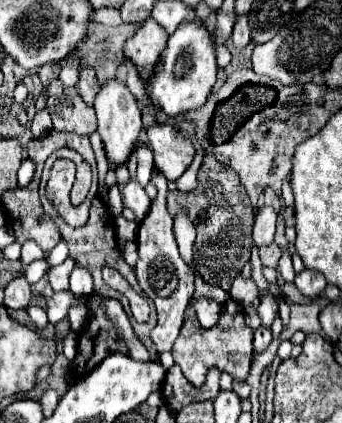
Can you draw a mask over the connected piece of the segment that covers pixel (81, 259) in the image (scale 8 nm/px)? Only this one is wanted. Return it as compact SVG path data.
M62 148L61 150L55 151L44 164L39 184L39 195L45 214L48 217L53 217L53 221L57 221L57 227L61 229L63 239L65 239L65 241L67 241L67 245L69 245L69 255L73 255L73 259L77 261L77 265L79 265L79 267L85 267L85 269L89 269L89 271L93 273L93 287L95 291L98 291L99 285L104 283L102 279L103 267L113 267L115 271L119 271L119 273L129 281L129 285L131 285L133 289L137 289L139 285L137 285L135 273L133 273L133 269L125 263L125 259L121 257L121 251L119 251L119 245L117 245L117 235L115 235L115 223L113 223L113 217L111 217L109 209L105 207L105 203L103 203L99 197L95 197L95 199L93 199L93 203L91 203L91 215L89 215L89 221L87 221L83 227L79 227L79 229L73 229L71 225L67 225L67 223L65 223L65 219L63 219L63 217L59 217L55 208L50 202L48 202L45 187L54 162L60 158L70 159L72 161L82 160L82 156L71 149Z

